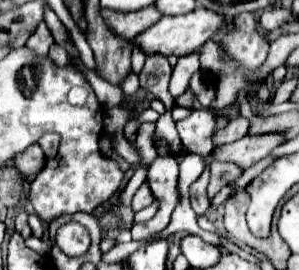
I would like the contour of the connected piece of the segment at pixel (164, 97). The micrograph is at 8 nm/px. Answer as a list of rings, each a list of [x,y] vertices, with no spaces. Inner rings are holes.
[[[148,55],[144,69],[140,71],[140,87],[150,91],[154,97],[158,97],[164,105],[166,111],[174,107],[174,99],[168,93],[168,81],[170,81],[172,67],[164,55]]]

